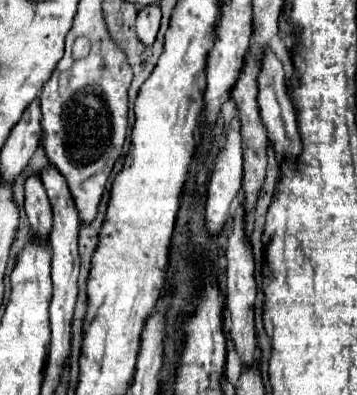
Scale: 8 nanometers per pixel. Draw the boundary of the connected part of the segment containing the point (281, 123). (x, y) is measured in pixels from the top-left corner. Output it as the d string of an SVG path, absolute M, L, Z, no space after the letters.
M266 48L264 52L264 60L262 60L262 72L258 76L258 106L260 106L260 118L262 124L268 130L268 138L274 146L274 152L278 158L284 156L292 156L296 158L298 152L302 152L302 142L298 136L298 128L296 128L296 114L292 110L292 102L288 96L288 86L286 86L286 76L284 76L284 68L282 62L274 56L274 52L270 48Z

